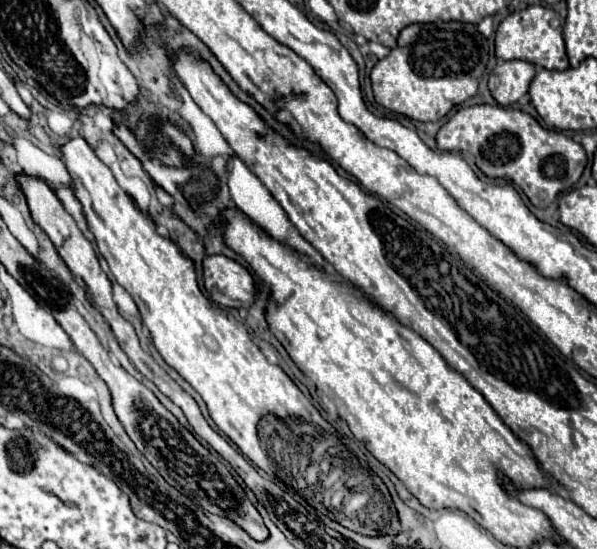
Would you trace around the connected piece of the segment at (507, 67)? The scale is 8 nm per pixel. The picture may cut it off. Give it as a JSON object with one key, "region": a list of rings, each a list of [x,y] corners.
{"region":[[[499,61],[489,75],[489,91],[501,107],[509,107],[527,93],[535,71],[527,61]]]}

